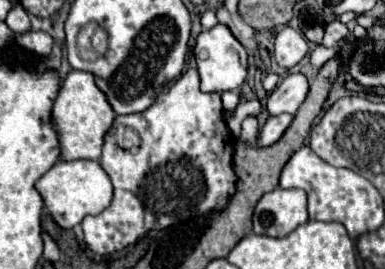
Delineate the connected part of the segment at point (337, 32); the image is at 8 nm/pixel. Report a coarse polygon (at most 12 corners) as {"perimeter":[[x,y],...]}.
{"perimeter":[[340,20],[326,24],[322,44],[334,46],[350,30]]}

